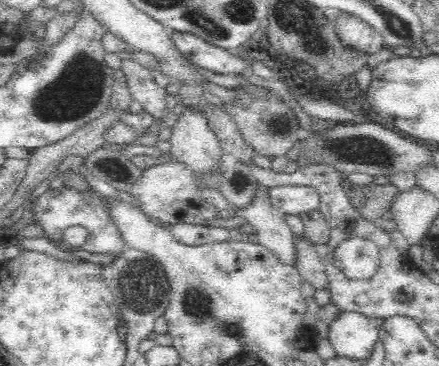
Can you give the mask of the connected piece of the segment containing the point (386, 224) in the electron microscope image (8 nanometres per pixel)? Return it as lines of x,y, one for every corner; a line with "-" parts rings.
347,179
341,181
341,185
354,209
366,221
389,234
396,229
391,216
391,205
401,192
394,185
368,183
368,185
360,187
360,185
354,185

